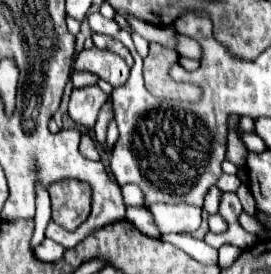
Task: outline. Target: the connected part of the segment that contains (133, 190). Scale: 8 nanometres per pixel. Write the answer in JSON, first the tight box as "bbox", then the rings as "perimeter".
{"bbox":[122,184,144,206],"perimeter":[[[124,184],[122,186],[122,198],[126,206],[142,206],[144,198],[142,198],[142,190],[136,184]]]}

